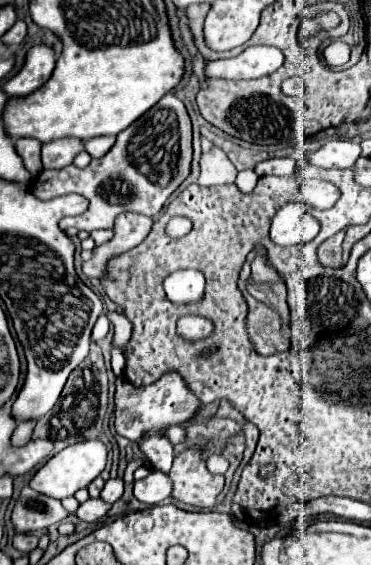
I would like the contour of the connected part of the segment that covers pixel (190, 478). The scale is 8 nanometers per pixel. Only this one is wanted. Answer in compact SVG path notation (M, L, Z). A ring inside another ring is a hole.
M195 447L187 451L169 471L169 477L173 479L173 499L193 507L211 509L224 488L225 478L223 475L211 475L207 471L205 459L201 457L203 449ZM187 451L191 451L191 455ZM187 457L191 457L189 463L183 461Z

